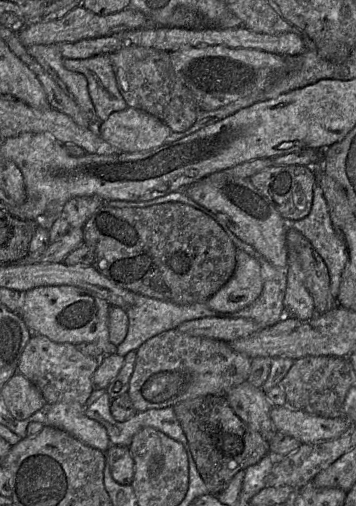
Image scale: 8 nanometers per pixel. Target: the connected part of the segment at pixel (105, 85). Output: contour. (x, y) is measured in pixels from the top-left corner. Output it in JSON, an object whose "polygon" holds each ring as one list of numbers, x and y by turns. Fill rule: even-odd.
{"polygon":[[100,54,85,59,64,59,64,67,87,78,88,91,98,121,104,122,118,111,128,108,121,95,109,54]]}

